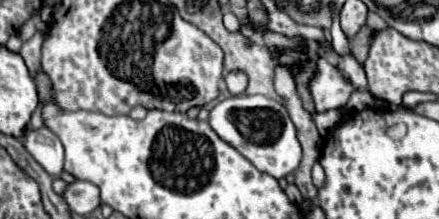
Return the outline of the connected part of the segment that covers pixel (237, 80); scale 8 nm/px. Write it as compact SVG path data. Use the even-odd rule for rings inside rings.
M232 71L232 73L228 73L224 81L226 81L226 87L228 87L228 91L230 91L232 95L242 95L244 89L246 89L246 85L248 85L248 79L246 79L246 75L244 75L242 71Z

